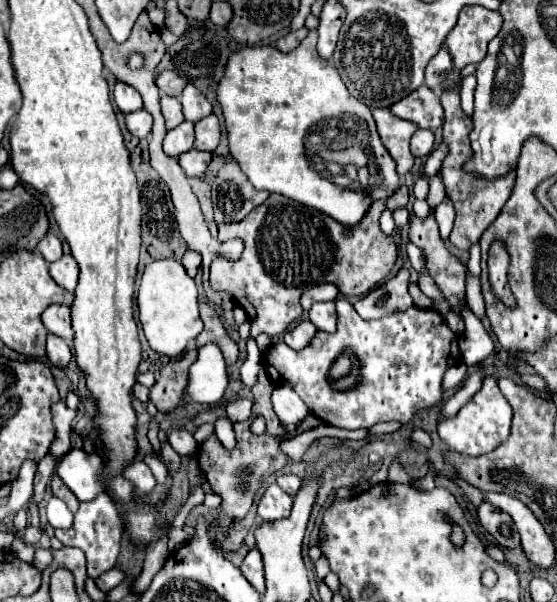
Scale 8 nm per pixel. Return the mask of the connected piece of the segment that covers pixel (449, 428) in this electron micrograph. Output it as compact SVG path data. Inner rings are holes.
M486 376L482 390L476 392L472 396L472 400L466 402L458 410L458 414L438 418L438 434L450 450L460 452L460 454L468 454L468 456L480 456L480 454L488 454L500 442L504 442L504 438L508 438L510 420L512 420L512 408L508 404L508 400L500 394L496 378Z

